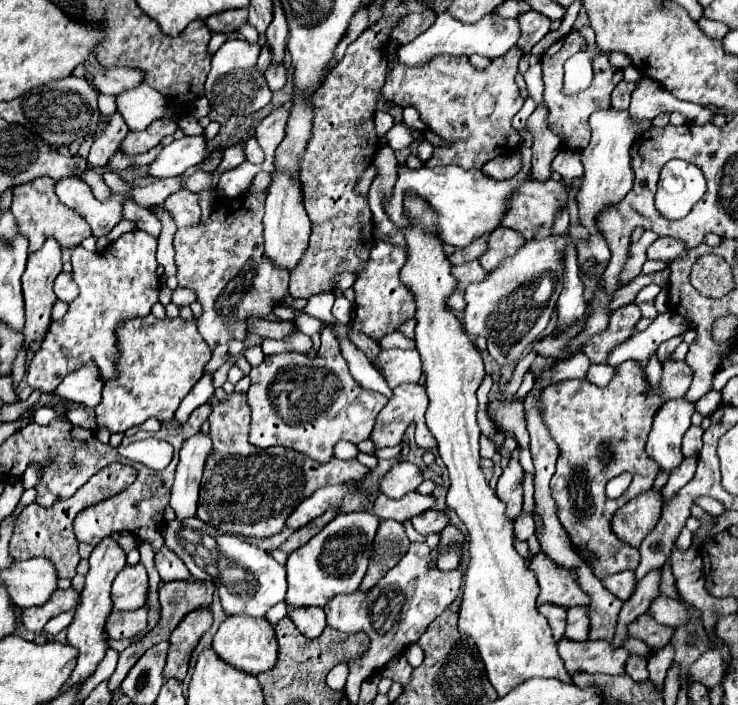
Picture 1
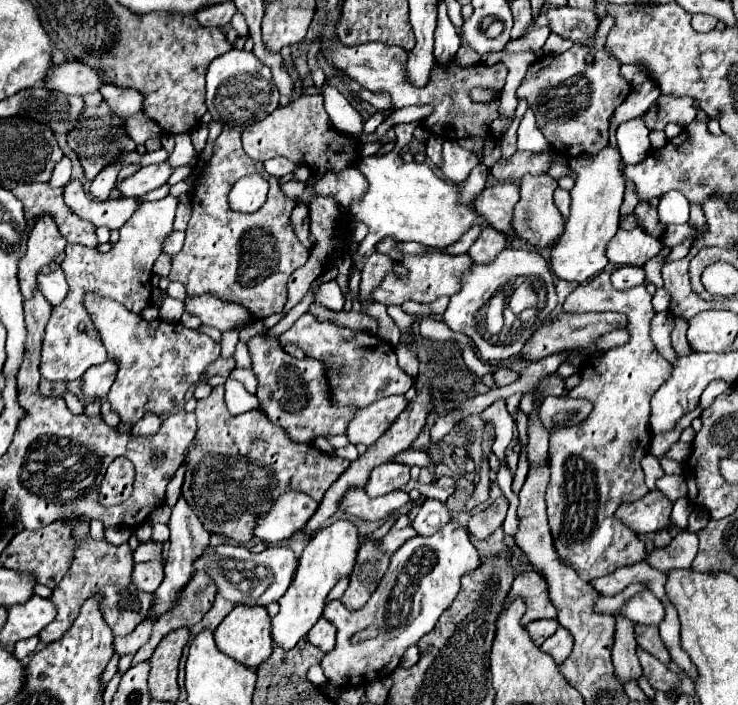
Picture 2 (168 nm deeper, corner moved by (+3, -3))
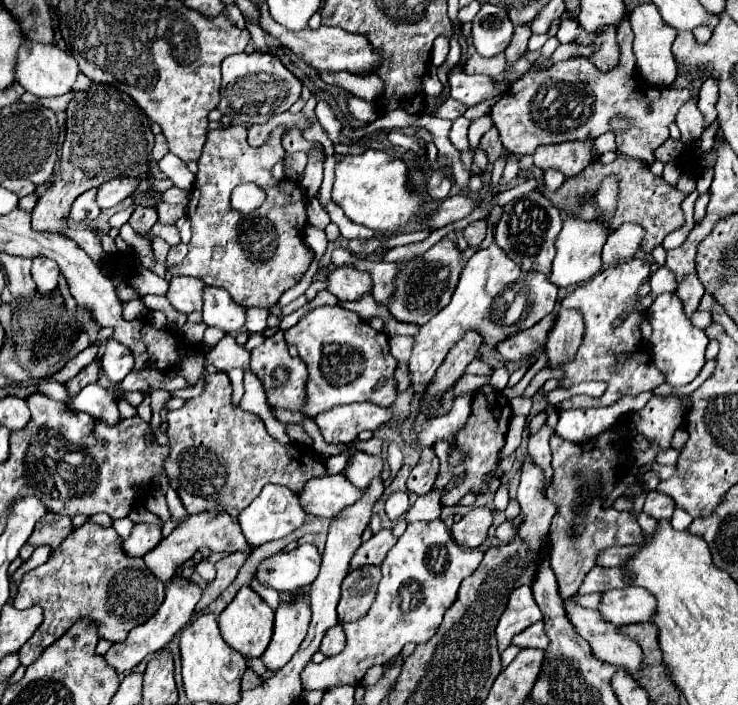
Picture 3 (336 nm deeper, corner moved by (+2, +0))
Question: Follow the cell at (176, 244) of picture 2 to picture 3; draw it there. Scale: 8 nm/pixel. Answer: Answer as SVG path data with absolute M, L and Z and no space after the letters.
M180 243L180 245L176 245L176 247L170 247L168 257L166 257L166 267L178 265L178 263L186 257L186 253L188 253L188 245L184 245L184 243Z

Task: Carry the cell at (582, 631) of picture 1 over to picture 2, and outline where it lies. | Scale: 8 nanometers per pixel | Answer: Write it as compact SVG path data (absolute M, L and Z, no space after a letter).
M559 626L557 632L555 632L553 636L549 636L549 638L543 642L543 646L541 646L541 650L547 652L547 654L551 654L557 664L561 664L561 662L571 654L571 648L573 648L571 632L565 632L563 626Z

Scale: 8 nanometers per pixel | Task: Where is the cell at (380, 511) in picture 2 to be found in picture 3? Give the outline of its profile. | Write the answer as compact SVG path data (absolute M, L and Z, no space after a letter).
M330 475L330 477L314 477L304 485L298 493L300 505L304 511L318 517L332 517L340 513L344 507L354 505L364 491L348 485L344 475Z

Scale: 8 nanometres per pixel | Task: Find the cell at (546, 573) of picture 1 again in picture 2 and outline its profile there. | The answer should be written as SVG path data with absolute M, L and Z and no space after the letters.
M521 572L515 576L509 598L523 596L527 602L527 612L523 616L523 624L529 624L539 618L555 618L555 606L547 596L547 584L543 584L543 576L537 572Z

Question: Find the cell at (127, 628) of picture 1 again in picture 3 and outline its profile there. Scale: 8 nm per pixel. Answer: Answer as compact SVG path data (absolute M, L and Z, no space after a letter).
M86 523L74 529L68 539L56 547L44 565L28 571L20 581L12 605L18 609L40 605L44 609L42 625L18 651L20 663L26 667L34 663L46 647L58 641L80 619L94 621L100 639L110 643L124 641L134 627L148 621L156 609L160 609L164 593L166 583L154 577L144 565L144 559L128 557L122 551L122 539L112 527Z

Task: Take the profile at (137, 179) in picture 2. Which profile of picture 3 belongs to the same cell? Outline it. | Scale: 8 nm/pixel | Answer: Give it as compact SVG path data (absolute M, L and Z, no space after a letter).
M122 177L122 179L112 179L112 181L106 181L98 187L98 193L96 193L96 203L100 209L110 209L118 203L122 203L126 197L130 197L136 189L136 183L138 179L128 179L128 177Z

